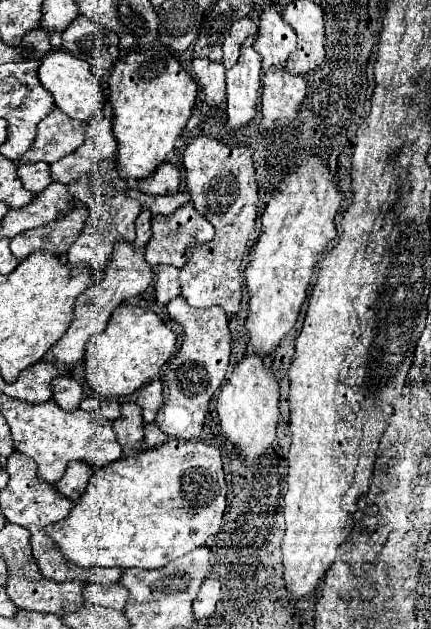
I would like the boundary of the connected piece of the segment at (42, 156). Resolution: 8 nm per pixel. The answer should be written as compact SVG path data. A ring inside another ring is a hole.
M53 109L37 129L37 137L31 147L17 159L19 163L55 163L61 157L73 153L85 139L85 121L67 117L63 111Z

